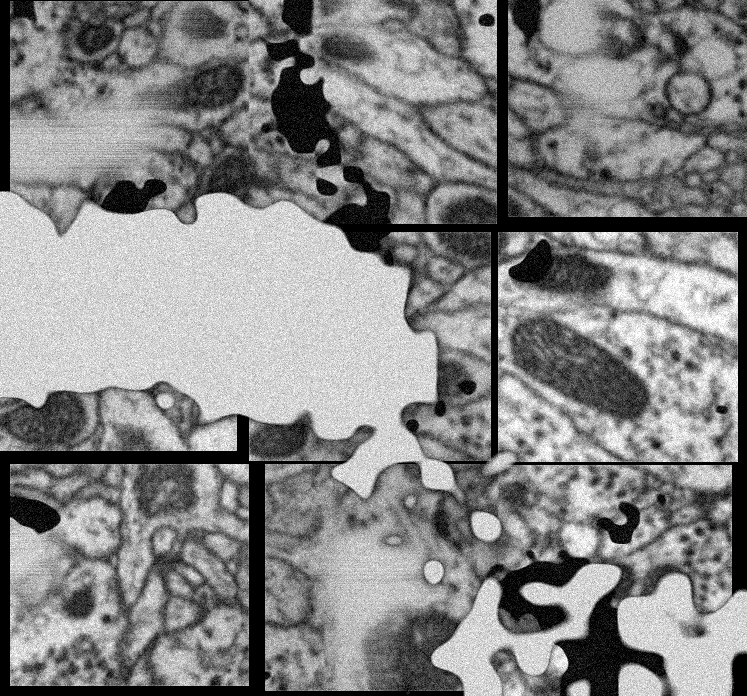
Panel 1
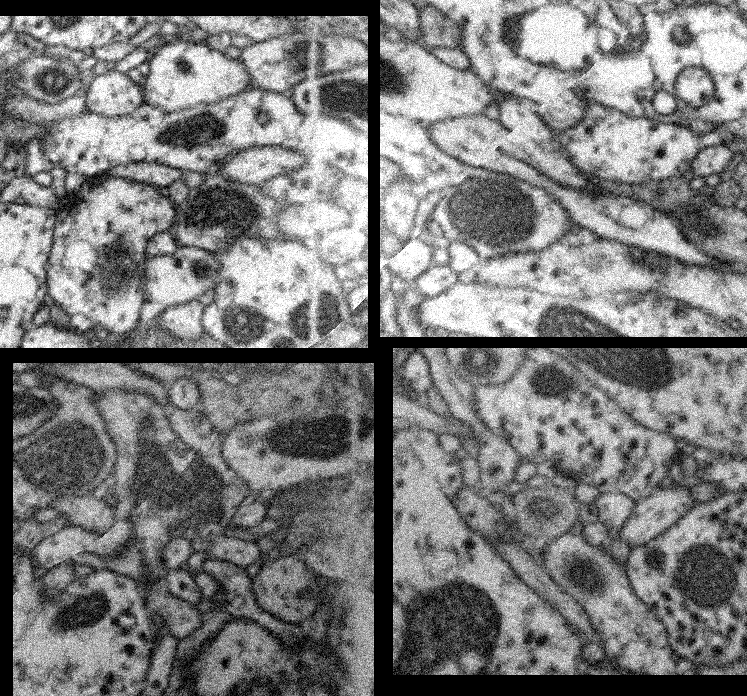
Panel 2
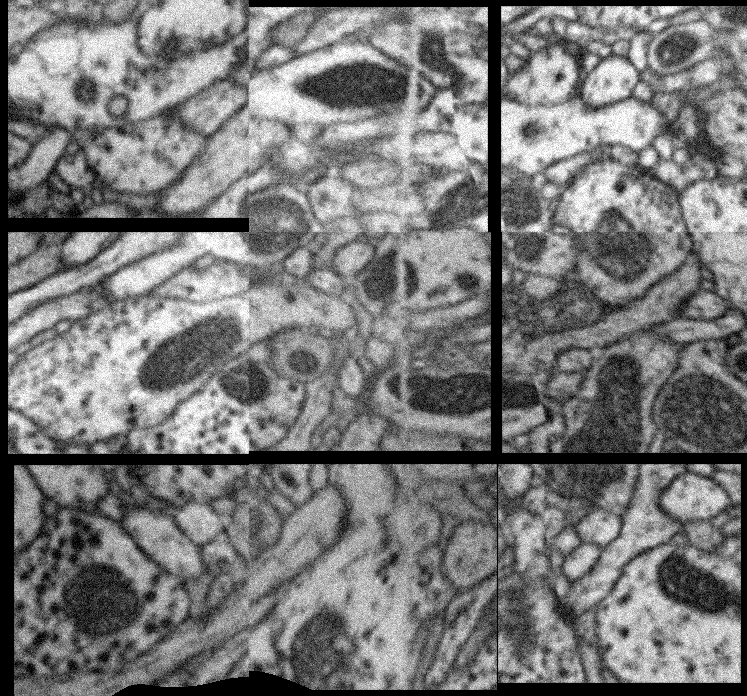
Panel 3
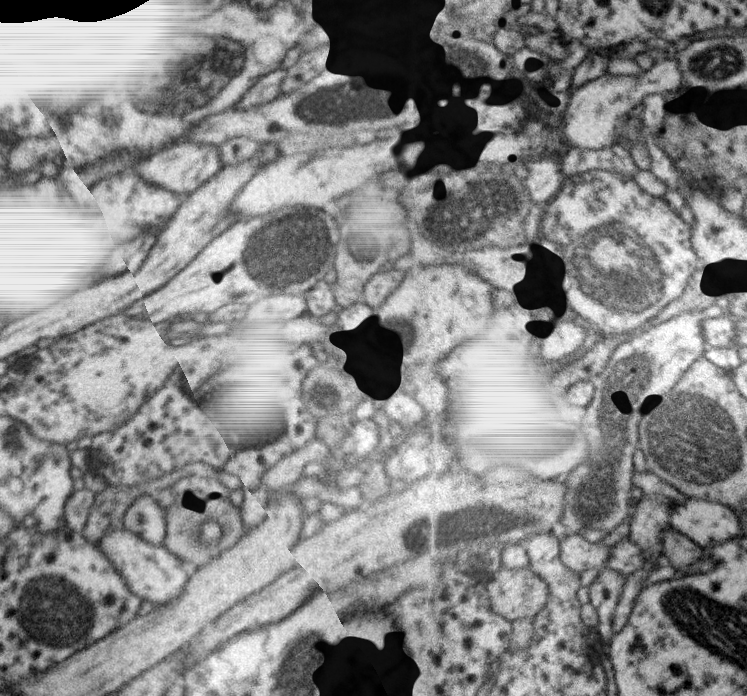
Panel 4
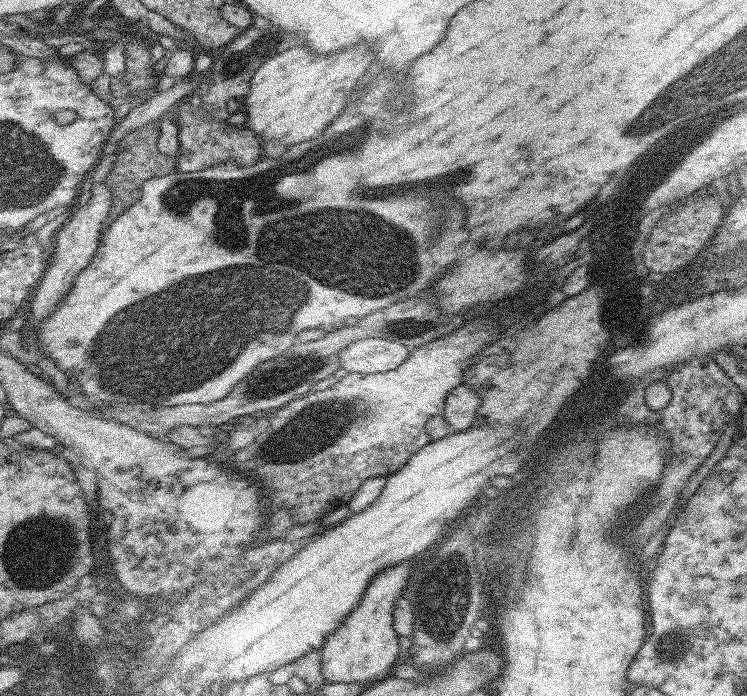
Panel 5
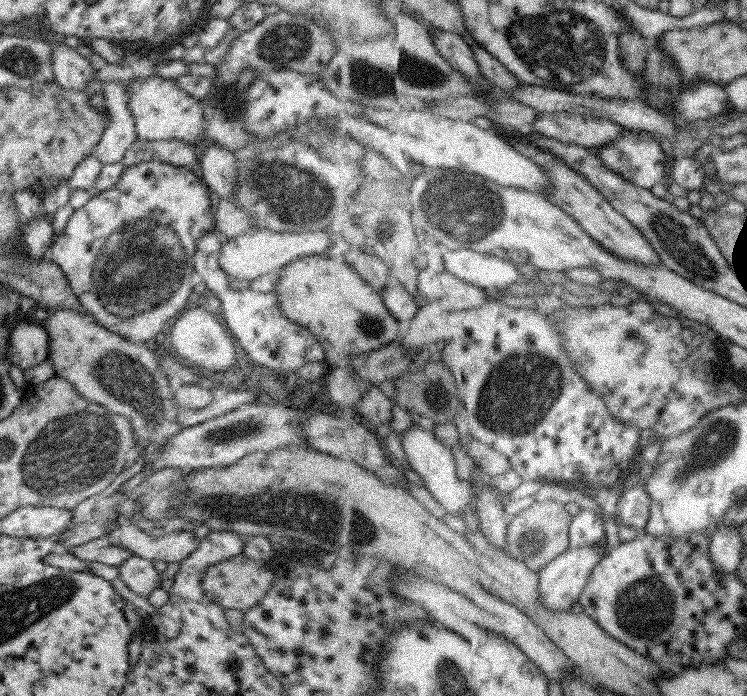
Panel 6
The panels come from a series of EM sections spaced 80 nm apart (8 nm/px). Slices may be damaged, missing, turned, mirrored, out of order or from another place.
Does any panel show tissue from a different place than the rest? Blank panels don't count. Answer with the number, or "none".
5

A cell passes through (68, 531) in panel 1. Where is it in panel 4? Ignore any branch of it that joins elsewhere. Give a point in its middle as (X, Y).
(708, 523)

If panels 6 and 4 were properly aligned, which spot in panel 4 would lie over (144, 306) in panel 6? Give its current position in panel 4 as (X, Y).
(615, 306)

